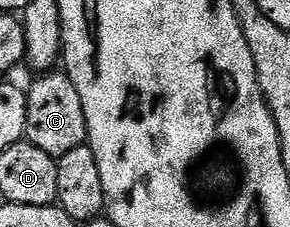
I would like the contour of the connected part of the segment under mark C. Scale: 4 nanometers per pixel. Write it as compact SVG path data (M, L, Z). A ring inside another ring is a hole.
M43 74L31 87L28 87L30 109L26 126L28 142L55 157L64 156L72 149L83 146L90 133L90 127L86 123L84 101L76 85L71 81L69 74L58 74Z

